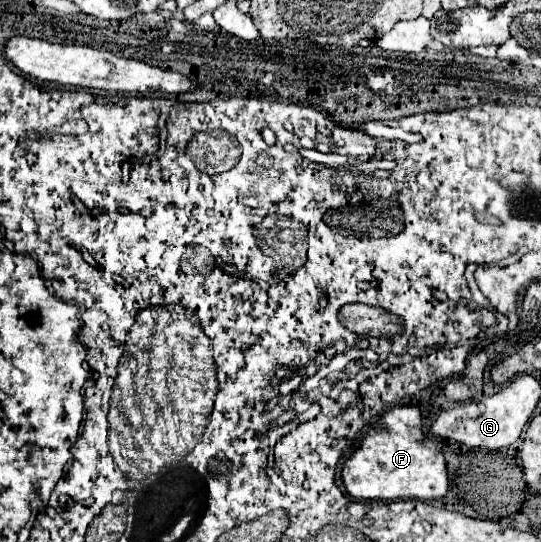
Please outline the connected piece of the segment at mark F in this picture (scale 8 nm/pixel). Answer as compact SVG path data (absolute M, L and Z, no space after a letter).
M415 406L385 412L363 438L361 448L345 462L341 474L347 492L355 500L437 500L449 490L445 458L423 442L421 412Z

